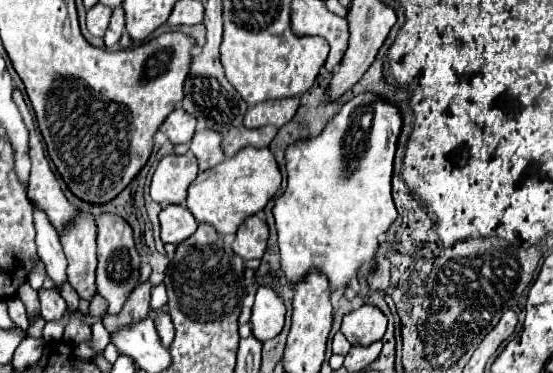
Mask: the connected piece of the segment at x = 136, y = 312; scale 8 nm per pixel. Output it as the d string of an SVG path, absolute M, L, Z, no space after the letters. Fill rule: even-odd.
M150 280L138 284L130 292L130 296L124 302L124 308L120 310L120 314L112 316L112 320L108 324L108 330L120 328L124 324L130 324L130 322L136 322L136 320L146 318L148 316L148 310L150 310L150 288L152 288L152 282Z

